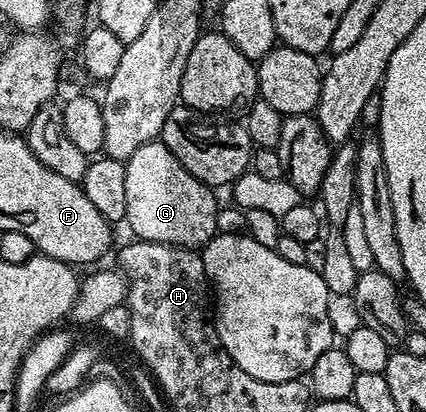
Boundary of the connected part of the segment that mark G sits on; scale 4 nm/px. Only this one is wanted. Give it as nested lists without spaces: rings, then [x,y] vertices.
[[[159,139],[138,146],[125,163],[126,214],[124,220],[132,227],[132,236],[137,240],[149,240],[159,244],[176,244],[180,248],[199,249],[217,235],[217,193],[190,174],[170,154]]]

